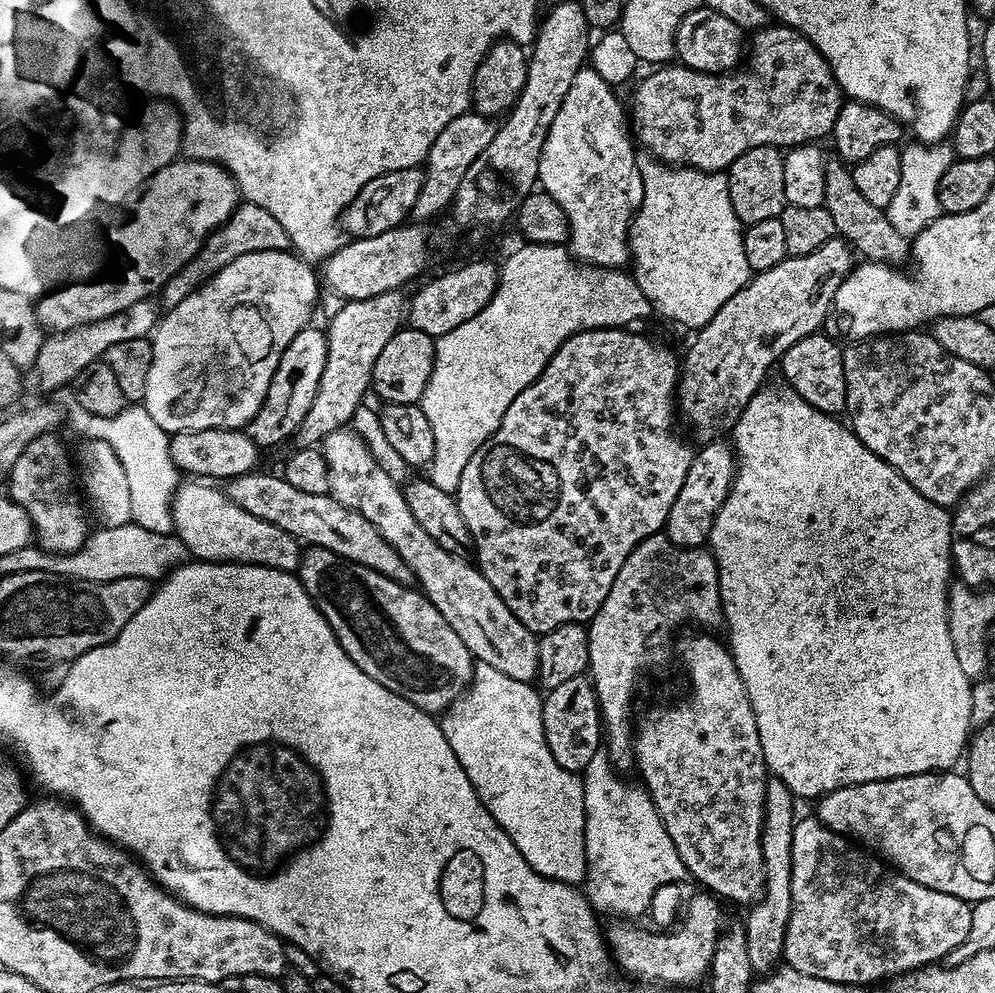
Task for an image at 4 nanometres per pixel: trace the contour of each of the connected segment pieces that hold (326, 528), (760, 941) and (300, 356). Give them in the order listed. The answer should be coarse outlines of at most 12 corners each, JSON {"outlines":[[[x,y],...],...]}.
{"outlines":[[[260,470],[227,481],[233,502],[305,545],[399,584],[412,571],[330,494]],[[766,782],[764,893],[742,920],[753,973],[784,959],[797,797]],[[323,327],[286,346],[247,426],[262,450],[297,435],[322,382]]]}

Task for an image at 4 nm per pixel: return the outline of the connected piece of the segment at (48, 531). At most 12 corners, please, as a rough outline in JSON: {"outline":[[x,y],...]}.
{"outline":[[38,438],[10,473],[10,498],[43,551],[88,543],[73,457]]}

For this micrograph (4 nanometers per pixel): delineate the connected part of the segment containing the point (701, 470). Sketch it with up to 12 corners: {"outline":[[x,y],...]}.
{"outline":[[718,439],[697,447],[663,526],[680,548],[707,545],[735,476]]}

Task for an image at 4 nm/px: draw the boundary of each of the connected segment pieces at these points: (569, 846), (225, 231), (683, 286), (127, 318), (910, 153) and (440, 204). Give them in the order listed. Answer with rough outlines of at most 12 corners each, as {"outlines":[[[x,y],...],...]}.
{"outlines":[[[477,663],[440,729],[538,874],[586,874],[584,782],[544,701]],[[241,203],[162,289],[178,306],[242,254],[286,252],[278,218]],[[647,154],[628,229],[655,315],[699,330],[754,275],[727,175]],[[151,299],[49,335],[34,365],[44,388],[71,385],[110,346],[151,337]],[[903,147],[902,179],[885,208],[912,240],[942,214],[938,186],[954,153]],[[463,112],[430,146],[411,219],[447,209],[498,127]]]}

